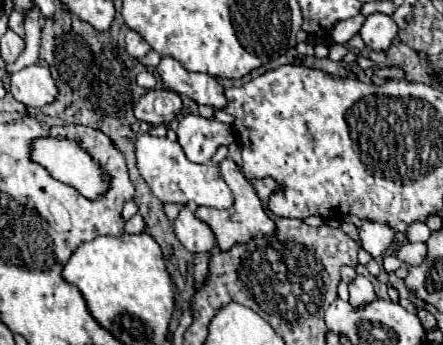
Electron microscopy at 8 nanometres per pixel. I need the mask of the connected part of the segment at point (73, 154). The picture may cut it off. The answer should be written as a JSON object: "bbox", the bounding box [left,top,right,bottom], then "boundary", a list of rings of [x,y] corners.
{"bbox":[31,139,107,199],"boundary":[[[37,139],[37,141],[33,141],[31,157],[33,157],[33,161],[45,165],[49,169],[49,173],[53,173],[53,177],[57,177],[59,181],[75,187],[81,195],[85,195],[89,199],[99,197],[105,191],[107,177],[101,173],[101,167],[89,157],[89,153],[77,141],[69,141],[69,139]]]}

